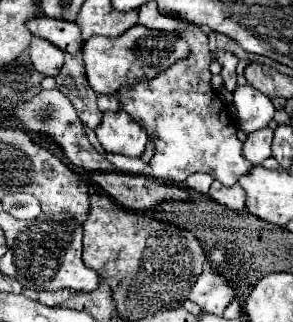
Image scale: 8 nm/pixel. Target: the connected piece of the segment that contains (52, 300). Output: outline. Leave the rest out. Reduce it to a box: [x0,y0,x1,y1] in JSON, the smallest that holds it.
[39,290,73,306]

